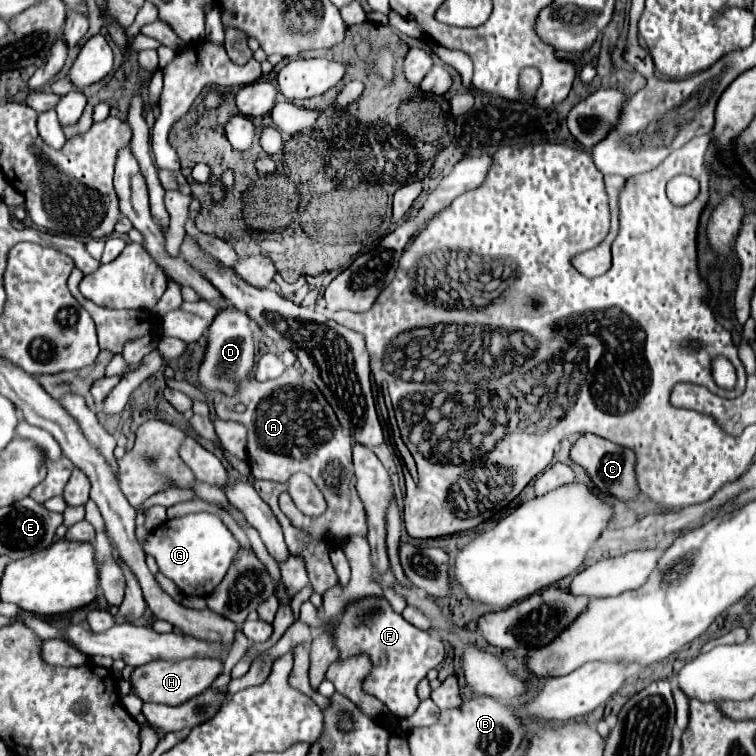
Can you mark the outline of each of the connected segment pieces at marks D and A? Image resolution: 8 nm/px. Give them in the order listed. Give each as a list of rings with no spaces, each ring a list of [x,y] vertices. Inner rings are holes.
[[[227,304],[227,308],[219,310],[219,314],[215,316],[215,320],[209,328],[207,354],[199,368],[199,382],[207,390],[225,392],[231,396],[231,394],[235,394],[239,384],[247,380],[247,376],[253,368],[253,336],[251,336],[249,322],[251,322],[251,318],[243,310],[239,310],[231,304]]]
[[[287,368],[279,378],[269,382],[257,382],[255,378],[249,378],[233,396],[233,400],[241,400],[247,406],[241,416],[227,412],[227,420],[241,422],[247,428],[251,474],[263,480],[287,482],[291,474],[305,472],[325,494],[327,510],[321,516],[311,518],[291,502],[287,492],[281,492],[279,506],[283,512],[287,512],[291,522],[313,536],[325,538],[367,534],[365,510],[355,492],[351,438],[341,430],[333,408],[327,404],[315,382],[297,368]]]

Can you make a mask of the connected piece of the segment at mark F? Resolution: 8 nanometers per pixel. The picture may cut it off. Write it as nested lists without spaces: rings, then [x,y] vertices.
[[[365,598],[351,604],[339,618],[333,628],[339,648],[339,658],[349,658],[355,654],[369,654],[373,660],[373,670],[363,682],[363,690],[379,698],[395,718],[411,716],[417,706],[417,684],[425,678],[431,668],[439,668],[445,658],[445,646],[439,636],[415,628],[401,614],[395,614],[385,598]]]

